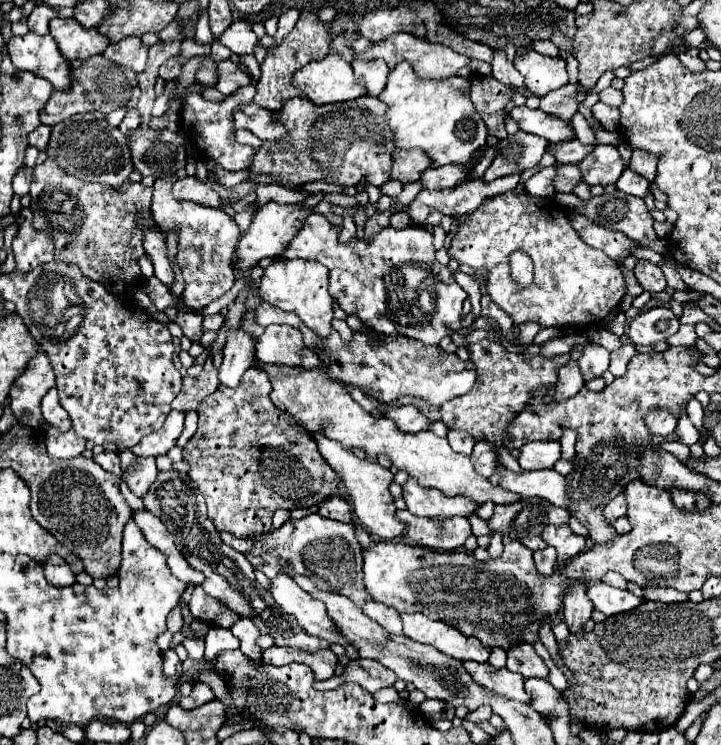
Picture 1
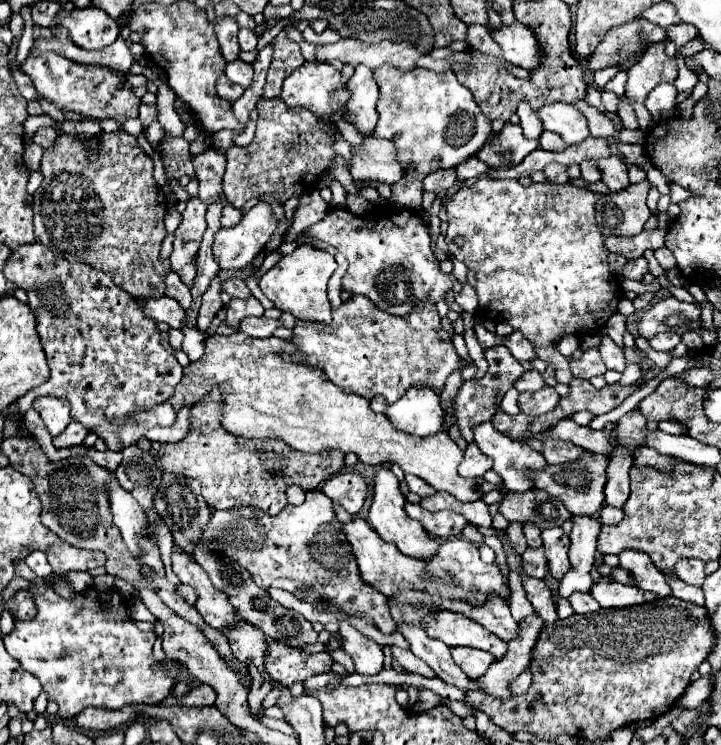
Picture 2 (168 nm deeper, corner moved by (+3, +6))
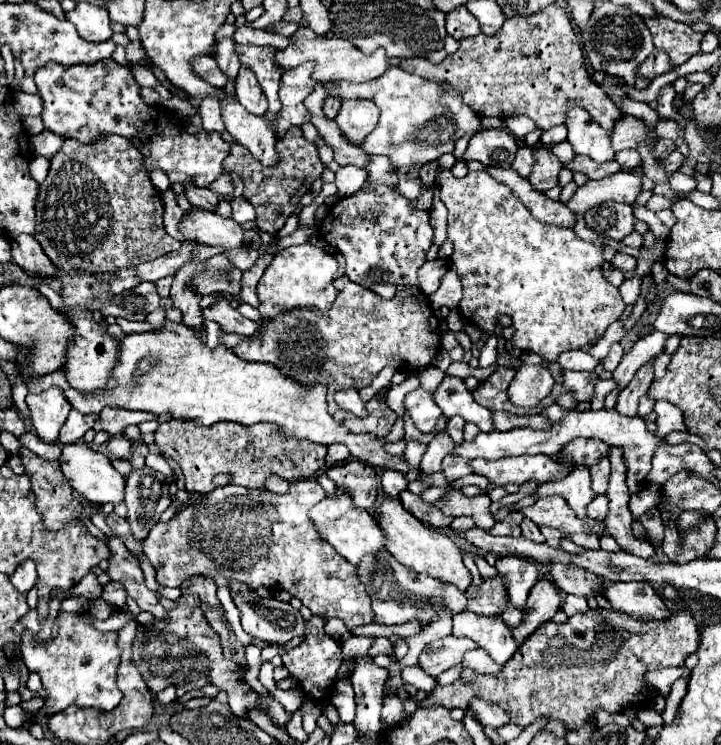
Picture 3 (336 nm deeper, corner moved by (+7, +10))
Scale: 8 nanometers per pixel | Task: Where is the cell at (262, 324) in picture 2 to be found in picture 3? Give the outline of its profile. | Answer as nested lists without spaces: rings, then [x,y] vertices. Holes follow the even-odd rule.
[[[226,298],[214,302],[210,308],[202,310],[202,314],[204,314],[206,320],[218,322],[224,332],[236,332],[236,334],[252,336],[260,328],[260,322],[254,322],[254,320],[244,318],[236,308],[232,308],[228,304]]]

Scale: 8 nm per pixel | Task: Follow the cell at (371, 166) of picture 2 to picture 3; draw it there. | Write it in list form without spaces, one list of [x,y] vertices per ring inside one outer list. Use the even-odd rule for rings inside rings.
[[[324,86],[316,88],[316,92],[312,96],[308,96],[306,104],[308,104],[308,110],[312,112],[312,124],[318,128],[318,132],[324,136],[326,144],[334,150],[334,160],[340,164],[340,166],[366,166],[368,160],[370,160],[370,154],[364,150],[364,146],[360,144],[352,144],[338,128],[338,124],[334,120],[328,120],[322,112],[322,104],[324,104],[324,98],[326,98],[326,90]]]

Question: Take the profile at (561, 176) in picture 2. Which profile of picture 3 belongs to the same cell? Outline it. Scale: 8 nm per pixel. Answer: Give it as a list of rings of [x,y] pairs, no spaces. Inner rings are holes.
[[[536,152],[536,164],[530,174],[530,184],[546,192],[558,184],[558,172],[562,170],[562,162],[552,152]]]

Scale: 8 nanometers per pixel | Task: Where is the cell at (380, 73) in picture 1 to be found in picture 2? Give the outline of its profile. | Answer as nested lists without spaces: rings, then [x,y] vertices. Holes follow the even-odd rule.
[[[356,66],[356,72],[348,80],[346,88],[352,96],[344,106],[344,120],[350,122],[360,134],[372,134],[378,122],[378,86],[372,78],[372,70],[366,66]]]

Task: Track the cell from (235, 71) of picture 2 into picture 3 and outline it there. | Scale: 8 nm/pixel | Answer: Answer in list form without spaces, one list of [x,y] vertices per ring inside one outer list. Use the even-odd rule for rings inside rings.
[[[240,66],[240,72],[236,76],[236,82],[234,82],[234,88],[236,88],[236,98],[238,102],[244,104],[244,108],[256,116],[262,116],[266,112],[266,100],[264,100],[264,94],[256,82],[256,76],[254,72],[248,68],[248,66]]]

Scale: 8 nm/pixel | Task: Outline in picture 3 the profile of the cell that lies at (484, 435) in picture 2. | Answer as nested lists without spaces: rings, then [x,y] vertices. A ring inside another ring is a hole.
[[[444,376],[442,384],[434,392],[436,404],[442,408],[446,418],[462,416],[466,422],[474,422],[480,432],[494,432],[492,414],[474,402],[472,392],[466,390],[464,380],[456,376]]]

